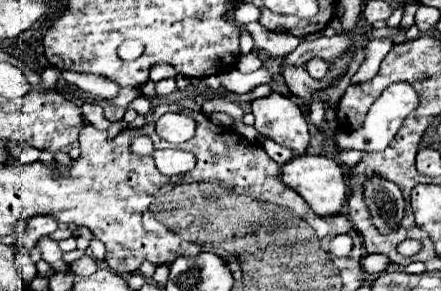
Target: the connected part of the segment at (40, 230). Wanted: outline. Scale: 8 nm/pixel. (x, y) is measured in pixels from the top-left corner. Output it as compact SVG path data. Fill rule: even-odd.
M34 215L28 219L28 231L22 235L22 239L20 239L20 243L17 243L16 248L20 251L32 251L40 237L54 233L58 227L60 225L52 215Z

